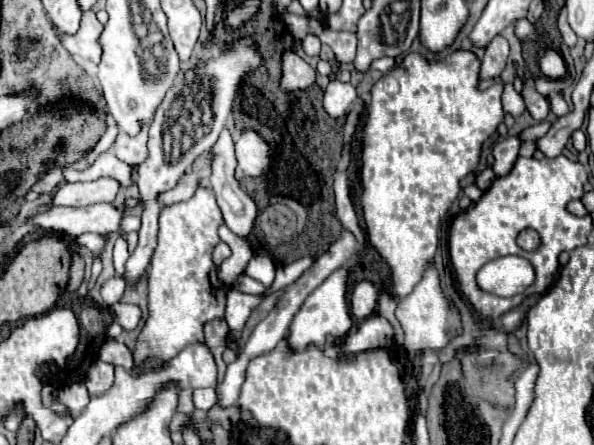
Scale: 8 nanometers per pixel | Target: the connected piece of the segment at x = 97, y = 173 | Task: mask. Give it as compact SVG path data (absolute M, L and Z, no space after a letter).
M106 151L106 153L100 153L92 165L92 181L100 179L100 177L110 177L110 179L116 179L120 183L120 187L128 189L136 183L132 169L134 169L132 165L120 161L114 153Z

